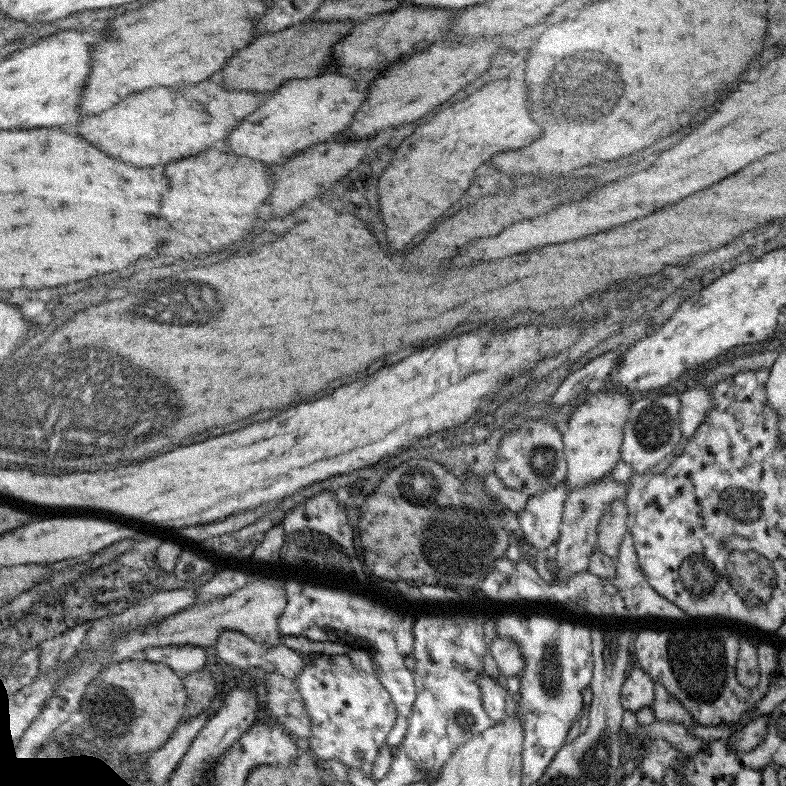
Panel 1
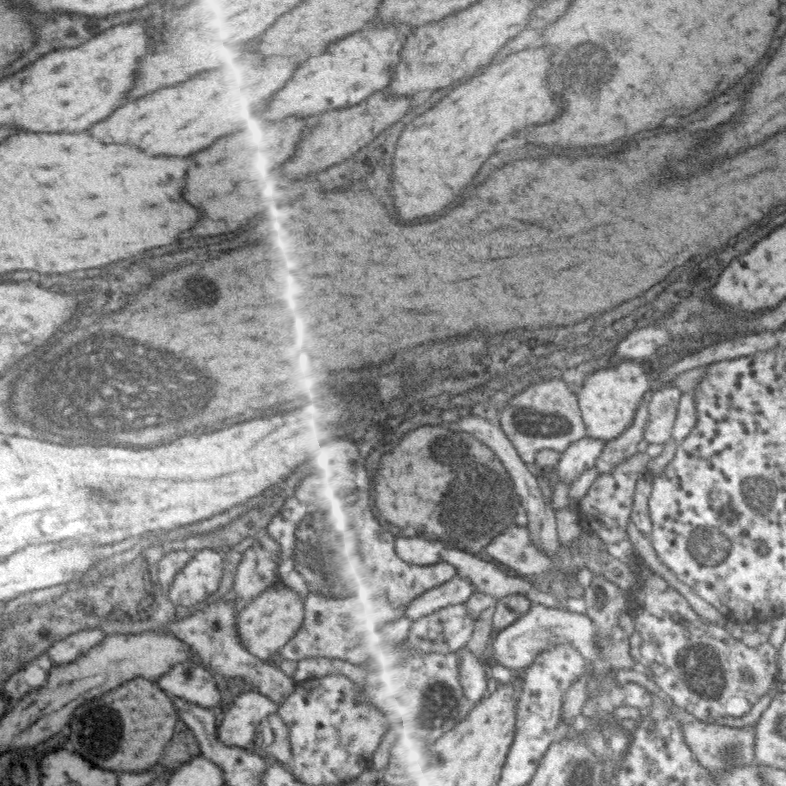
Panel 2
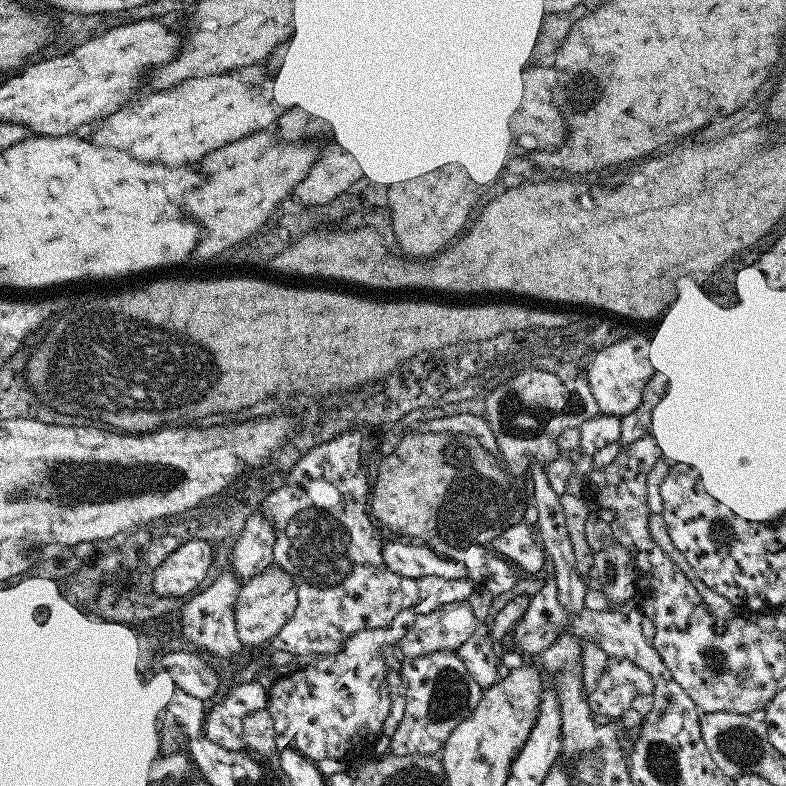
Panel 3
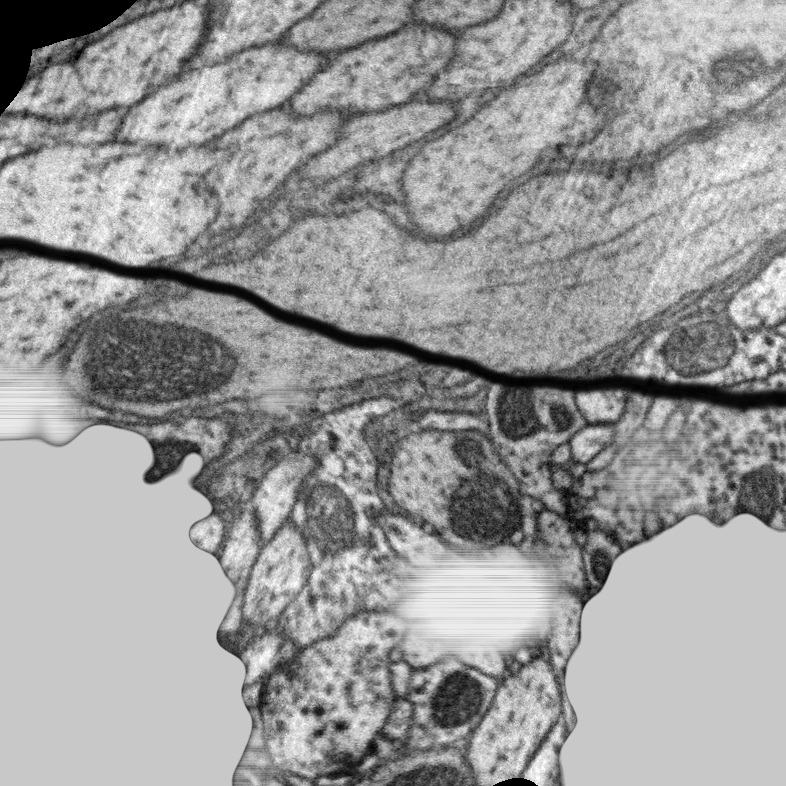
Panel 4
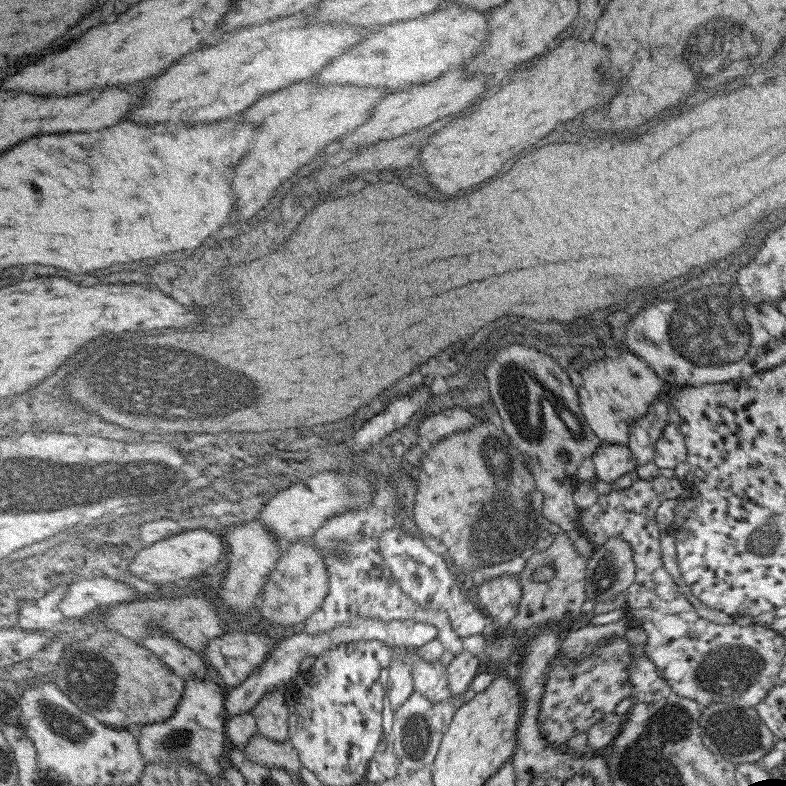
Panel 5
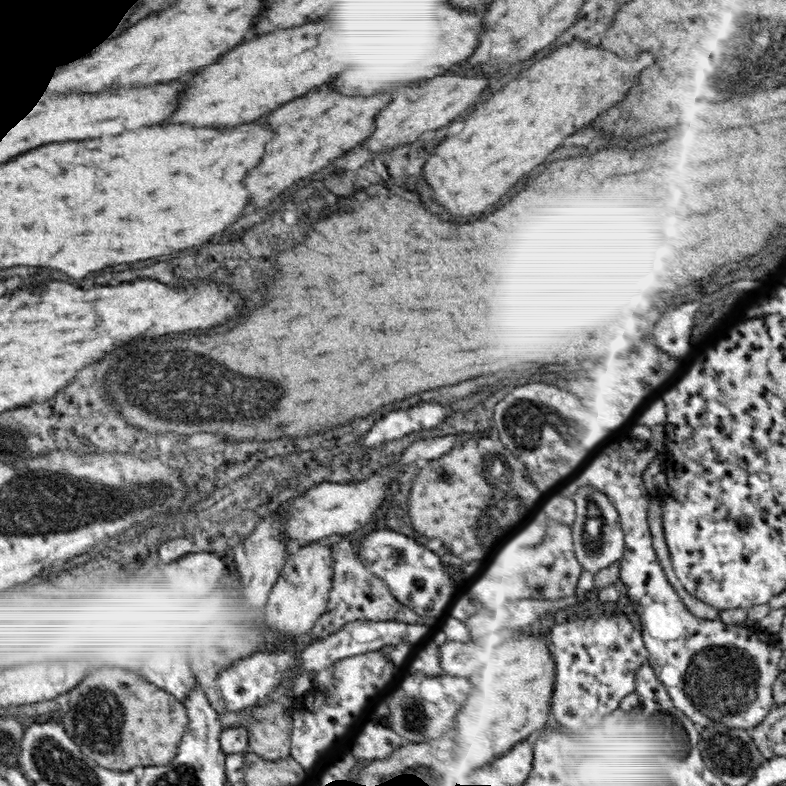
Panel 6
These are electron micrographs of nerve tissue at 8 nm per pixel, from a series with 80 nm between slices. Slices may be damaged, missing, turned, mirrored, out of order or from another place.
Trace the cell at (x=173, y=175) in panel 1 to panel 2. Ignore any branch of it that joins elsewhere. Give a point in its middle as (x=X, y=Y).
(x=235, y=178)

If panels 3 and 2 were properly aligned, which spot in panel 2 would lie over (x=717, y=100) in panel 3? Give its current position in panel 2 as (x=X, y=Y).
(x=724, y=74)

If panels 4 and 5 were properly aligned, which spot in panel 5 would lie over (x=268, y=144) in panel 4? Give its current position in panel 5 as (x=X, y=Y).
(x=277, y=130)

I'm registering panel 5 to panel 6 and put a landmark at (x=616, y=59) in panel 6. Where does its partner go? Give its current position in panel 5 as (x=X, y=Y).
(x=613, y=45)

